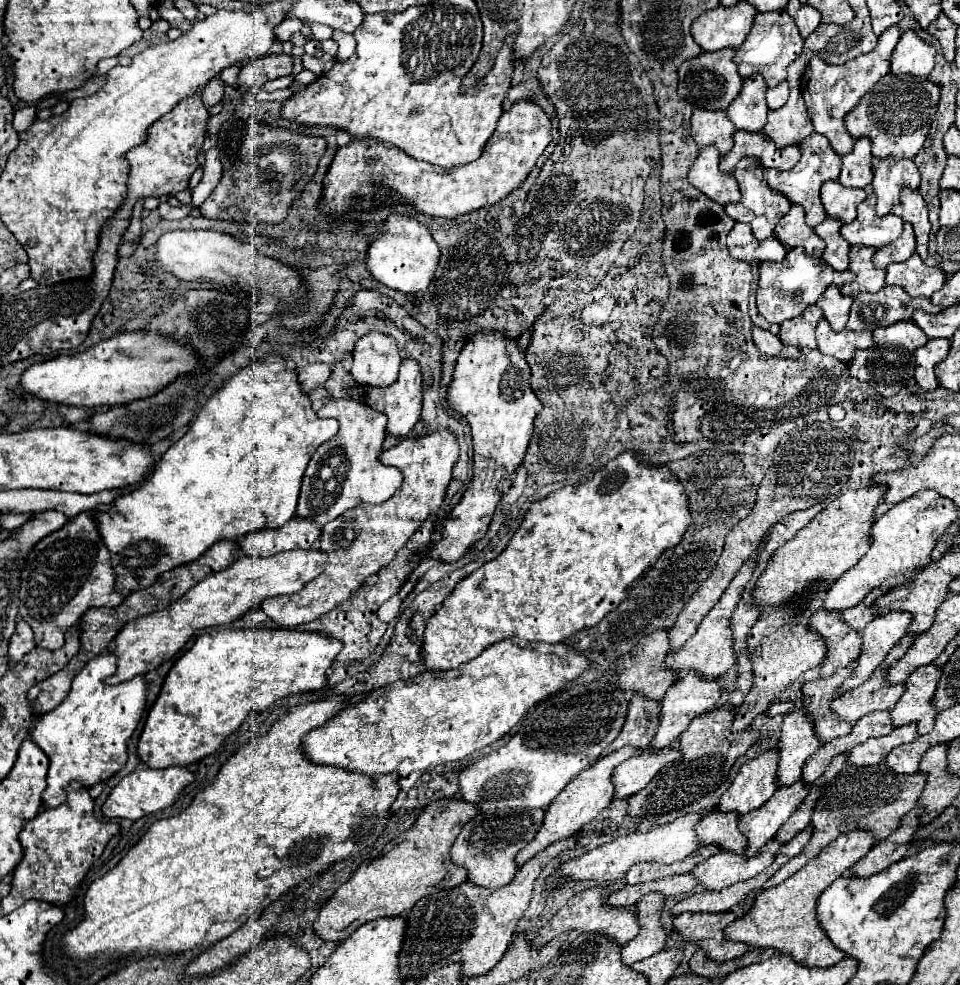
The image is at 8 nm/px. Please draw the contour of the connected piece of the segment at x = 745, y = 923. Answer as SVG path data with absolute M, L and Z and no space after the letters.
M854 830L850 834L838 836L830 846L822 848L822 852L814 860L810 860L804 868L800 868L794 876L790 876L778 886L762 890L762 894L758 894L758 898L754 900L750 912L732 922L724 930L724 934L728 936L728 940L740 940L752 948L776 948L778 952L788 952L796 958L798 964L808 968L834 966L846 954L838 950L822 930L816 916L816 904L820 894L836 878L848 872L866 852L870 852L874 844L876 838L870 830Z

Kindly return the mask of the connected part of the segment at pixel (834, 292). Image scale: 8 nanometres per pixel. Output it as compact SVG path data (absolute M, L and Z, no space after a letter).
M828 286L826 292L818 298L816 306L824 310L824 318L830 322L834 332L842 332L846 328L852 300L852 296L842 296L838 286Z

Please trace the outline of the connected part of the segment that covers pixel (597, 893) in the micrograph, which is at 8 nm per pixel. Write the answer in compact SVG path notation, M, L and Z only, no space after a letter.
M598 884L594 888L588 888L580 894L576 894L574 898L568 900L568 904L564 908L558 910L558 914L538 932L538 936L532 940L534 946L542 946L546 944L550 938L566 932L566 930L586 930L586 932L604 932L604 934L610 934L610 938L618 940L620 946L624 946L626 942L630 942L640 926L638 926L638 918L636 918L636 912L634 910L626 910L626 908L614 908L614 906L608 906L604 896L608 894L610 890L610 884Z

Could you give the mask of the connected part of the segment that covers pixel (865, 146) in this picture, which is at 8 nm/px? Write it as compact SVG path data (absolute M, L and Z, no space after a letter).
M858 138L854 144L854 150L846 156L842 156L842 172L838 182L846 188L866 188L872 182L872 152L870 152L870 140Z

